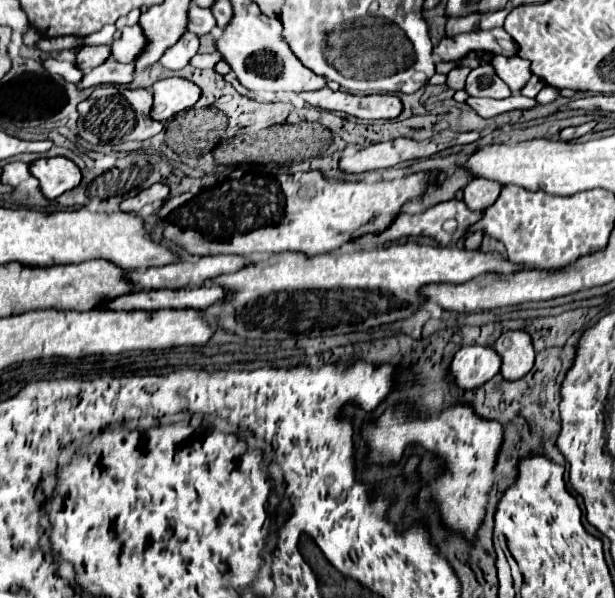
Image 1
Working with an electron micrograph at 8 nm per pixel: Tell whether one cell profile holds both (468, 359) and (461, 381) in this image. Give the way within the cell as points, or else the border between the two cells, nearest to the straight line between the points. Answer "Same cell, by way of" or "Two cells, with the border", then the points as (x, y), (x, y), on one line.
Same cell, by way of (466, 370)

